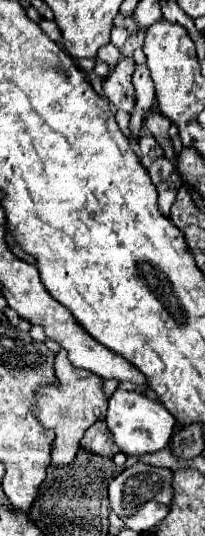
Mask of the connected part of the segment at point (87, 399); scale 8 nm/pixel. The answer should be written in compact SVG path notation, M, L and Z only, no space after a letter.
M59 350L59 354L55 356L55 376L57 376L57 384L45 384L35 392L33 416L41 422L45 430L55 432L51 464L63 466L69 464L79 452L79 440L83 438L85 430L93 422L105 418L107 398L101 392L103 382L97 380L97 376L89 376L89 372L77 372L77 368L69 364L65 350Z

